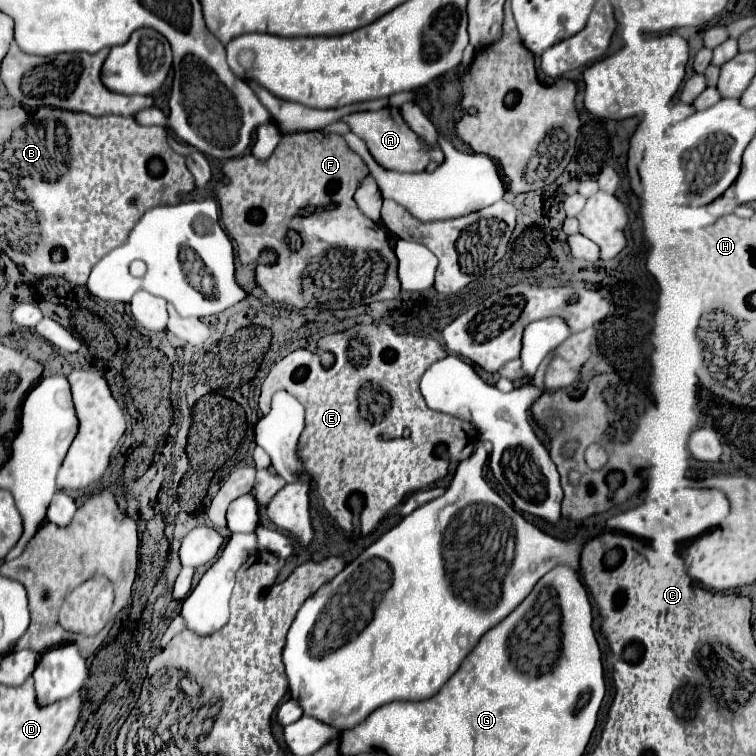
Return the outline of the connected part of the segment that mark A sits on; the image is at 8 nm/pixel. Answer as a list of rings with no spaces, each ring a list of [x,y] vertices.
[[[384,108],[378,112],[356,112],[344,118],[344,122],[352,128],[354,134],[360,134],[362,140],[366,140],[368,150],[372,152],[372,156],[376,158],[378,164],[382,164],[388,170],[398,170],[398,172],[420,172],[426,168],[426,164],[430,160],[434,162],[442,162],[442,150],[438,146],[428,148],[410,128],[408,124],[402,120],[402,116],[398,114],[396,108]]]

